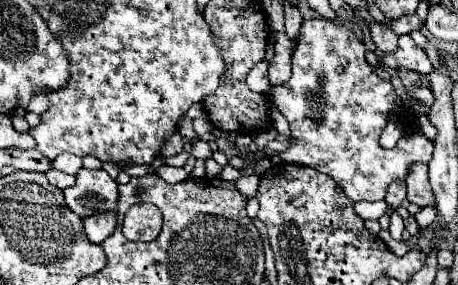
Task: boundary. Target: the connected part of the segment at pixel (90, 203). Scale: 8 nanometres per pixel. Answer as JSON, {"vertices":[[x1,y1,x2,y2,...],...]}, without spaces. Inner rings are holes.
{"vertices":[[82,168,76,174,76,184,64,190,68,208,86,218,92,214,112,212,118,208,118,184,104,170]]}

